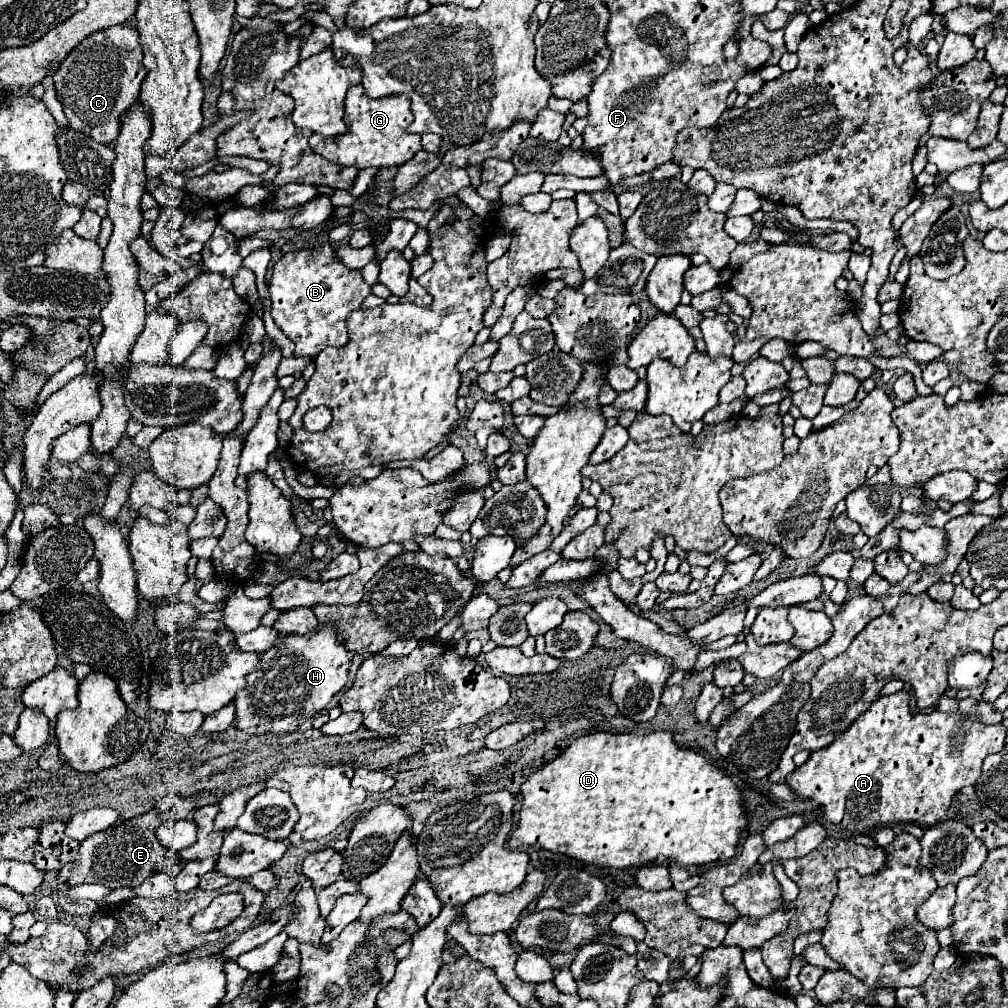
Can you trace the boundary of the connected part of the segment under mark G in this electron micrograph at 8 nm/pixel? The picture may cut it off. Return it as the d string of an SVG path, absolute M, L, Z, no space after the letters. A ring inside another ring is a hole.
M358 84L350 88L346 96L346 124L348 124L348 132L340 136L324 138L314 134L310 138L312 150L338 166L356 166L358 170L400 166L412 160L414 154L422 150L420 136L408 132L408 126L412 124L412 116L410 116L408 100L404 96L386 96L374 100Z

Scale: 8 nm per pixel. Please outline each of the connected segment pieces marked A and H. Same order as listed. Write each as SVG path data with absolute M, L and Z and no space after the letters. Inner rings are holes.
M900 690L890 696L880 696L874 704L858 716L844 732L836 734L834 742L814 750L800 768L786 776L788 788L804 800L818 802L826 822L838 826L840 830L868 834L882 826L916 822L922 826L938 824L952 798L964 788L974 786L980 778L982 762L988 754L1000 752L1004 748L1006 728L1002 724L982 724L974 718L964 718L956 714L942 714L934 710L932 714L912 712L908 706L906 692Z
M330 626L304 636L278 636L272 648L262 654L258 670L248 676L248 686L234 698L234 726L246 734L294 732L302 722L324 710L332 696L344 688L350 658L348 650L336 642Z

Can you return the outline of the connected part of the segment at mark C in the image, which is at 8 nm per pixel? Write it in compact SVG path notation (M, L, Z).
M118 24L86 36L58 66L54 84L58 100L72 128L92 136L100 144L112 144L118 134L118 116L134 104L140 96L140 84L146 76L142 64L142 48L138 44L138 30Z

